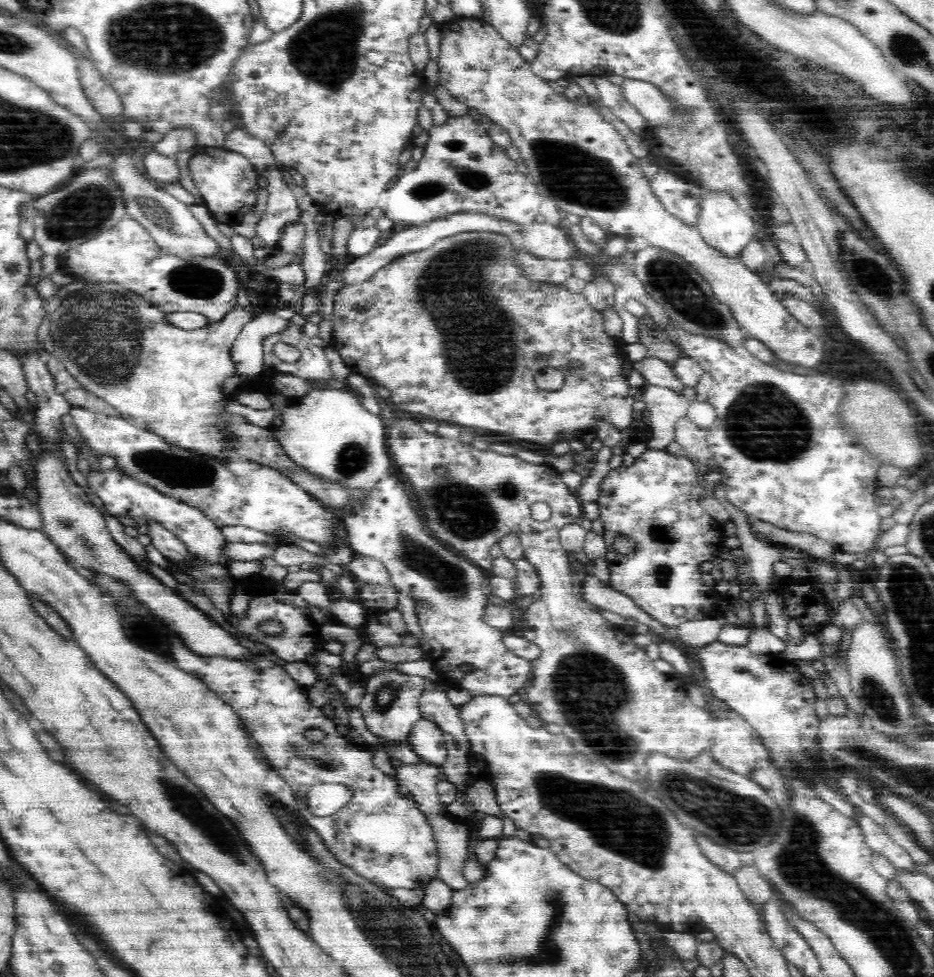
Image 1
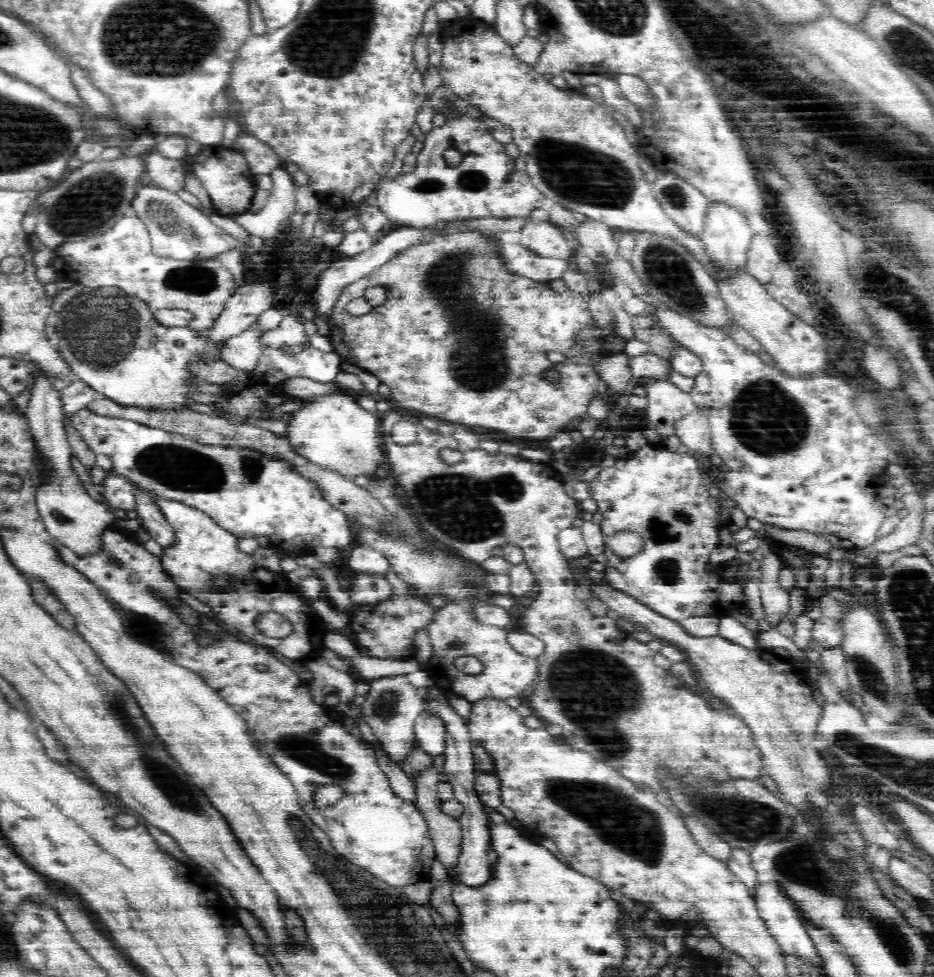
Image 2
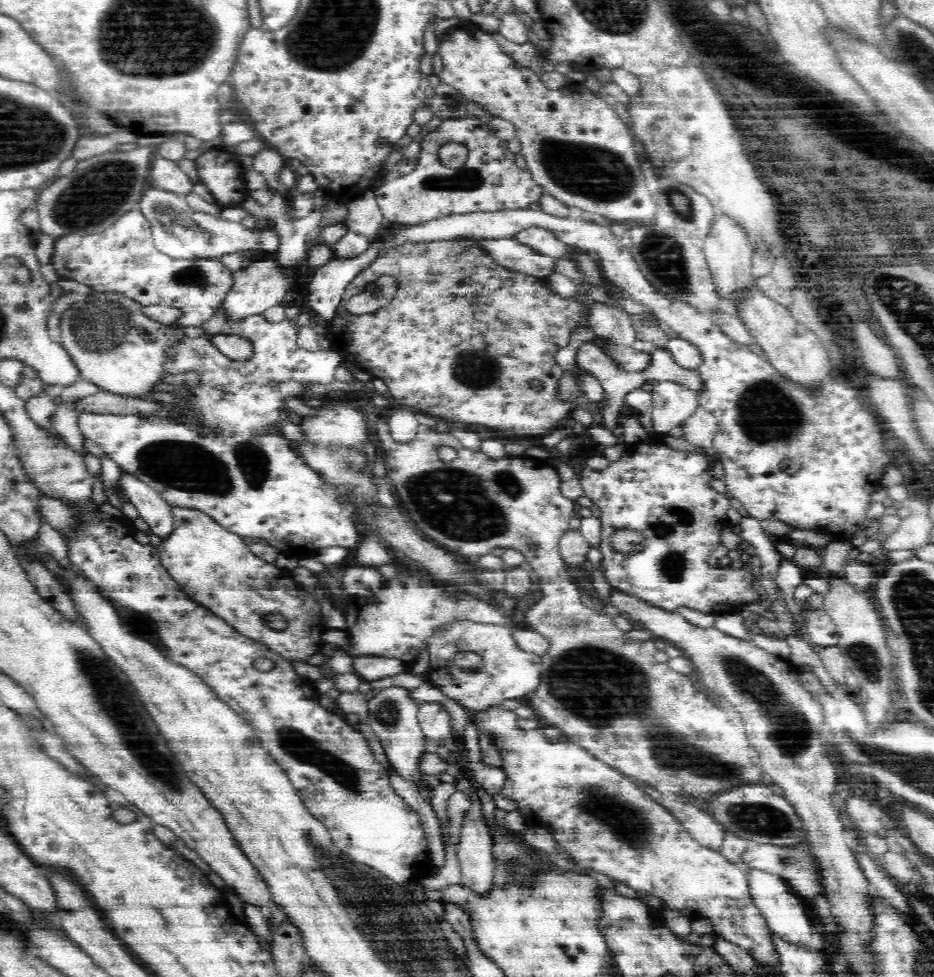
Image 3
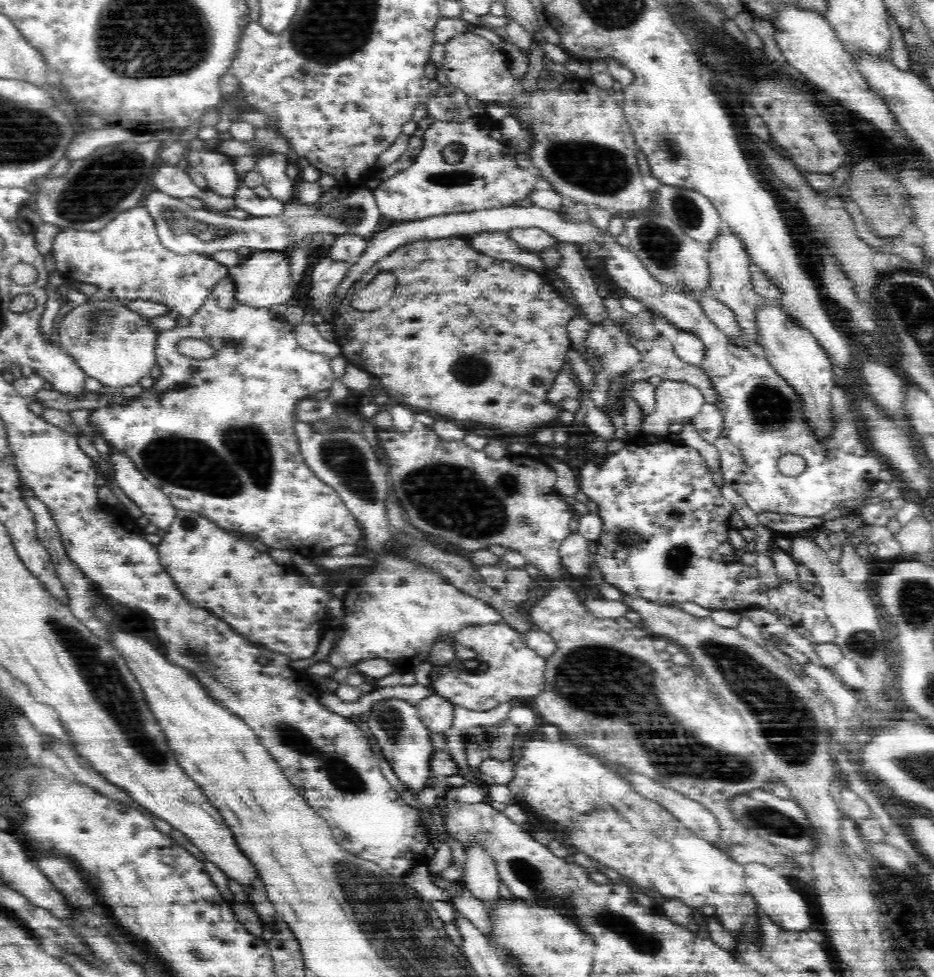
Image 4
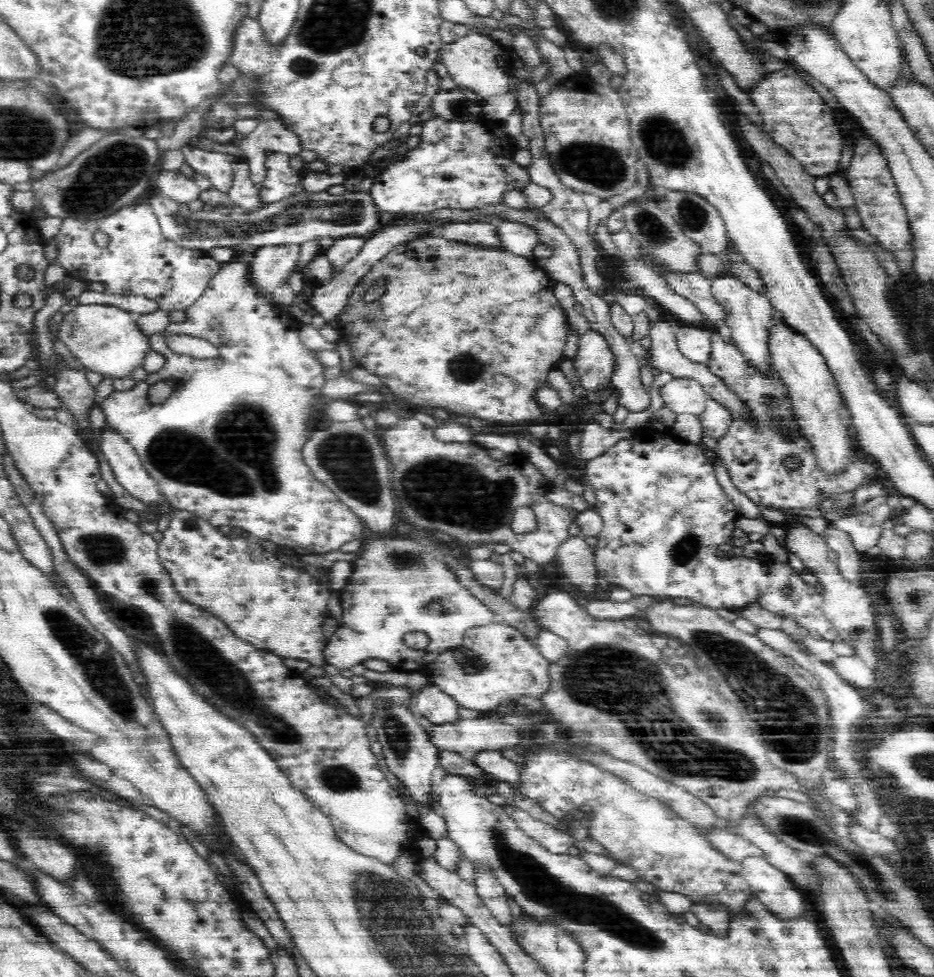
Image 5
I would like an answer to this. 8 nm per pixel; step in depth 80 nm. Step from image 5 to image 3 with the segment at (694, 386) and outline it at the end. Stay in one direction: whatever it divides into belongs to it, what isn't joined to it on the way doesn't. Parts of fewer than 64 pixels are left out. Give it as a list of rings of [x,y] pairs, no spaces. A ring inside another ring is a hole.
[[[658,381],[653,386],[651,394],[651,424],[654,427],[654,435],[657,436],[667,436],[672,428],[692,417],[699,407],[697,392],[675,382]]]

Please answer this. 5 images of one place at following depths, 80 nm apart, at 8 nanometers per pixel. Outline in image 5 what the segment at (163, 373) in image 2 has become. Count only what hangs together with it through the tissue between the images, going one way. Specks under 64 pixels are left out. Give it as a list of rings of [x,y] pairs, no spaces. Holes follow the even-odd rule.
[[[297,242],[266,244],[255,250],[252,275],[267,297],[282,306],[292,306],[295,295],[286,279],[295,270],[300,246]],[[78,304],[70,312],[56,318],[59,328],[57,338],[64,342],[71,354],[85,366],[86,370],[95,370],[104,375],[127,379],[133,369],[142,365],[142,358],[144,358],[142,354],[146,352],[149,344],[147,336],[136,324],[140,316],[140,313],[125,311],[115,306]]]

